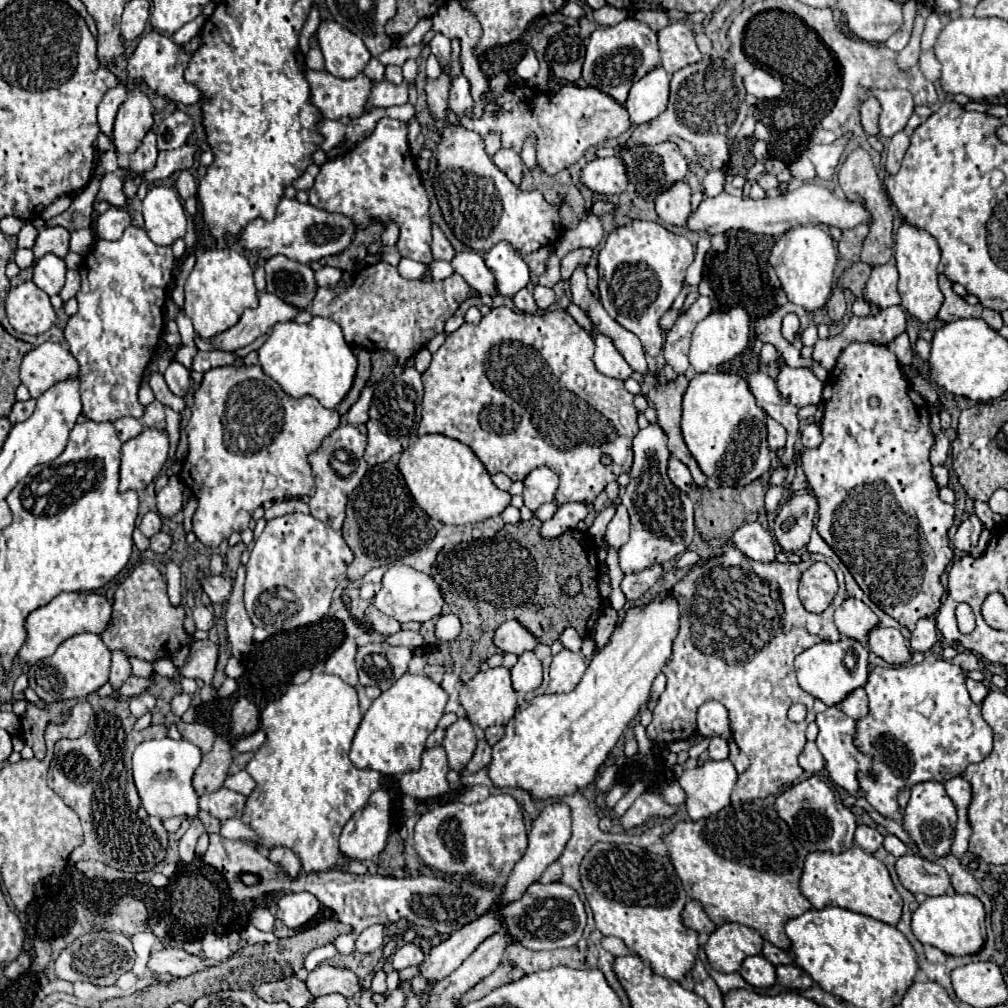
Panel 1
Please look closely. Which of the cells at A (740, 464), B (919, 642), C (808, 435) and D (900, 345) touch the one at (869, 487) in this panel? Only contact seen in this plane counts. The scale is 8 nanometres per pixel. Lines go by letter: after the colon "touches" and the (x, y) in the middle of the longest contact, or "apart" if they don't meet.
A: apart
B: touches (920, 618)
C: touches (821, 441)
D: touches (893, 353)

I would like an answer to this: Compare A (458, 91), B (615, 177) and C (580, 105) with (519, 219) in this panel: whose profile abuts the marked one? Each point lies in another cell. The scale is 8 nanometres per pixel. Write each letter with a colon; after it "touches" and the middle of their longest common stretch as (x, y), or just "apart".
A: touches (448, 93)
B: apart
C: touches (471, 131)

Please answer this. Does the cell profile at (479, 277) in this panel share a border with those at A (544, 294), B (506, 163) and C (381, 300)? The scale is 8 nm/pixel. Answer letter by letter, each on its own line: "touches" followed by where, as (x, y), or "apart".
A: apart
B: apart
C: touches (463, 279)

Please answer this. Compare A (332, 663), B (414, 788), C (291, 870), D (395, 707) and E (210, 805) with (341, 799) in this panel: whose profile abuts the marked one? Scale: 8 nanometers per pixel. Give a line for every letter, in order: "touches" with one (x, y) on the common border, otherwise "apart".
A: touches (339, 677)
B: apart
C: touches (292, 851)
D: touches (349, 753)
E: touches (243, 808)

